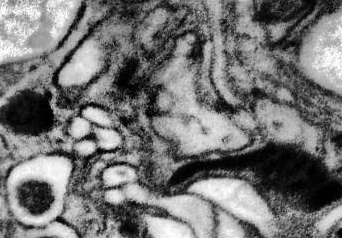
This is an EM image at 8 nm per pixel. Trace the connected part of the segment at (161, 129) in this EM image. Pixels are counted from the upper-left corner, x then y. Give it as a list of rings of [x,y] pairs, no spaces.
[[[185,33],[175,39],[175,47],[171,55],[153,71],[153,77],[147,81],[147,87],[155,93],[151,103],[151,127],[157,135],[169,141],[175,157],[199,157],[205,153],[231,153],[243,149],[251,143],[251,135],[237,127],[233,121],[233,111],[215,109],[213,105],[205,105],[199,99],[197,75],[199,75],[199,39],[195,33]]]

